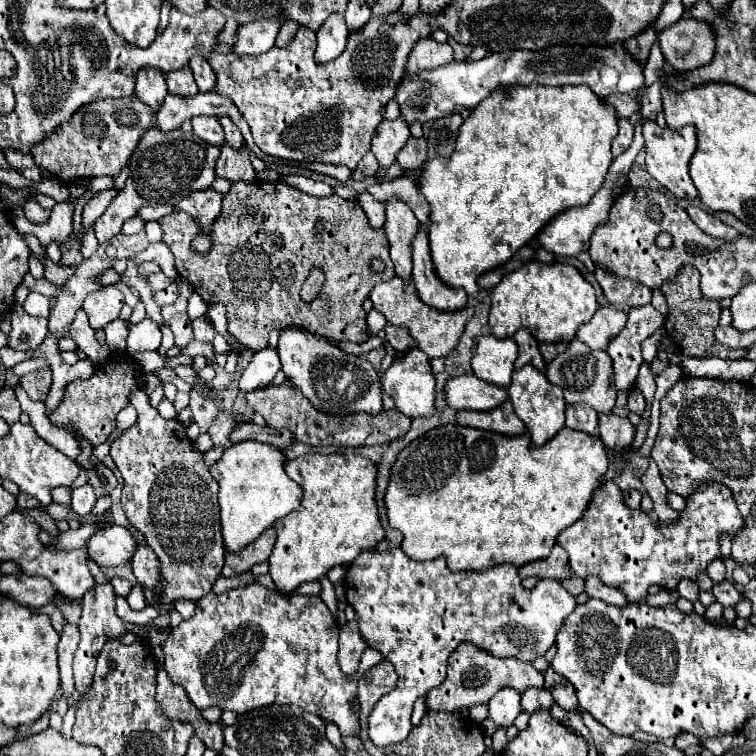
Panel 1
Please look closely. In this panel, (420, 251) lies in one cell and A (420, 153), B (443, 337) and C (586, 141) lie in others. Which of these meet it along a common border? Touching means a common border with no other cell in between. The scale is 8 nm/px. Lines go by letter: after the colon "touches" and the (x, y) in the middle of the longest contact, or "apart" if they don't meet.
A: apart
B: touches (431, 305)
C: touches (436, 272)

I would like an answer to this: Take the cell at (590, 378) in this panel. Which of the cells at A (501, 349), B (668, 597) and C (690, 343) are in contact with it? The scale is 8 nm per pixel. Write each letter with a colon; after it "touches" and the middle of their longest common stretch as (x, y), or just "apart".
A: apart
B: apart
C: apart

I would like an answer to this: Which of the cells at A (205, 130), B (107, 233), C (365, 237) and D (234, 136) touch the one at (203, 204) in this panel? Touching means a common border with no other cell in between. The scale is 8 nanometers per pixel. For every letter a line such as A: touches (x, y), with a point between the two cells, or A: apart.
A: apart
B: touches (192, 192)
C: touches (193, 218)
D: apart

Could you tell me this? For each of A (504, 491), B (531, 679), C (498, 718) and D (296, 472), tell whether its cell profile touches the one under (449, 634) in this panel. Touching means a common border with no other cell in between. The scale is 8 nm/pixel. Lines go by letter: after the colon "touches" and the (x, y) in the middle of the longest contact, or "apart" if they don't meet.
A: touches (449, 567)
B: touches (477, 648)
C: apart
D: touches (359, 553)

